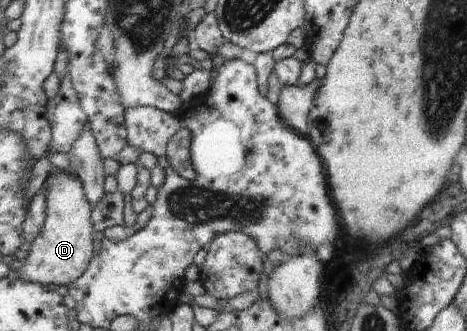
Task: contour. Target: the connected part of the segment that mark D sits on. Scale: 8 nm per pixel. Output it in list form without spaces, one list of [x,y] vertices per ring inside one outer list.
[[[59,170],[57,173],[50,173],[45,179],[46,183],[46,211],[47,218],[40,237],[28,246],[28,256],[24,259],[18,272],[18,279],[34,281],[42,285],[66,285],[69,286],[89,268],[93,260],[96,246],[92,231],[93,205],[88,199],[84,185],[78,175],[66,173]]]

